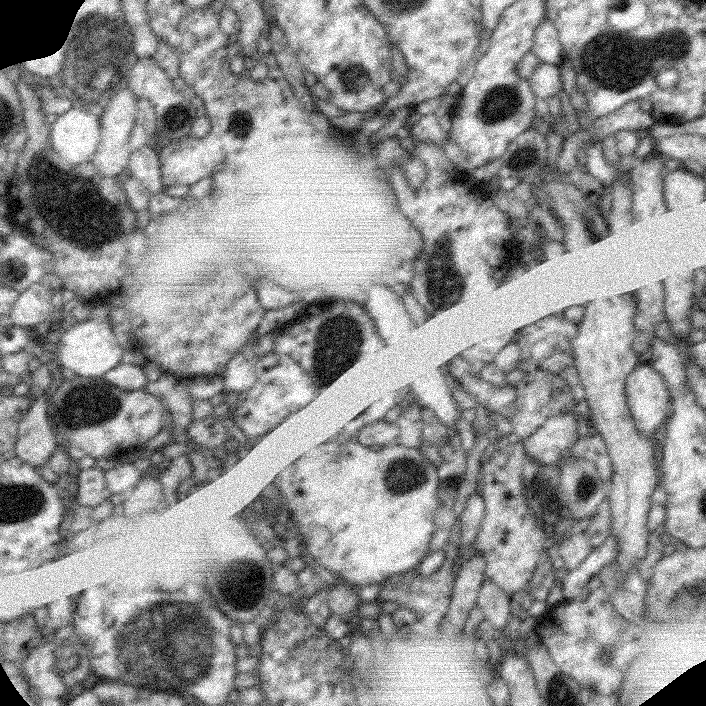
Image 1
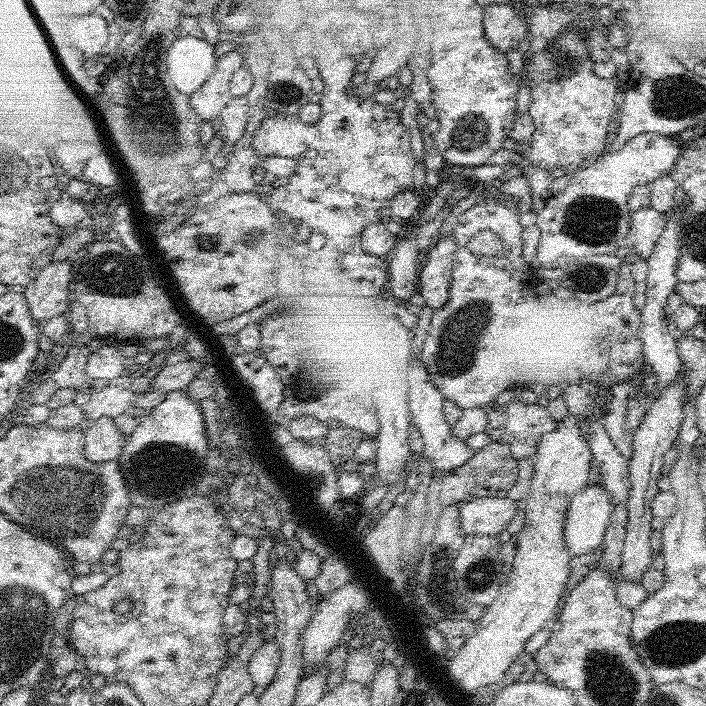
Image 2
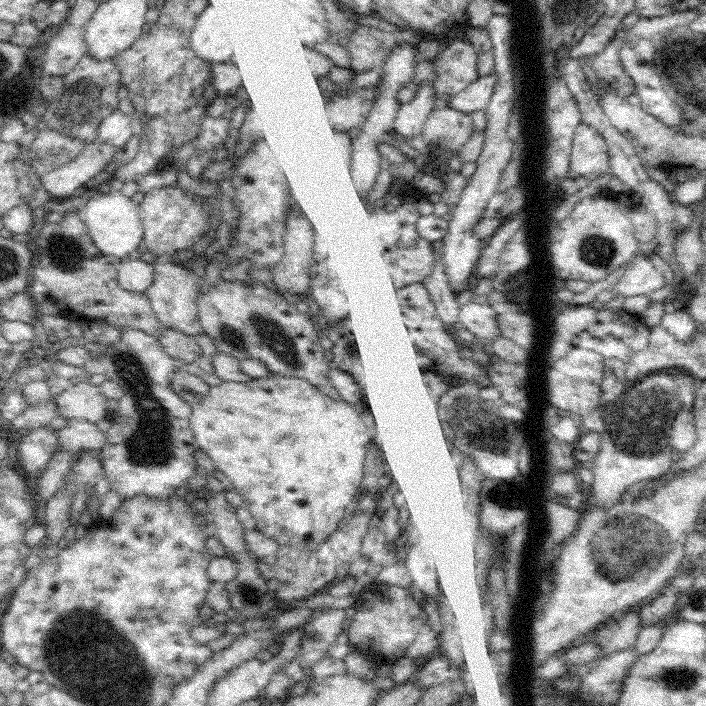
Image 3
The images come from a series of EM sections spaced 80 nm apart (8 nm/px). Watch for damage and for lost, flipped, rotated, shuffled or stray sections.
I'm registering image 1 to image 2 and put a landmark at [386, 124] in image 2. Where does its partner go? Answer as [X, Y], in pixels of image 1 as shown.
[276, 103]

